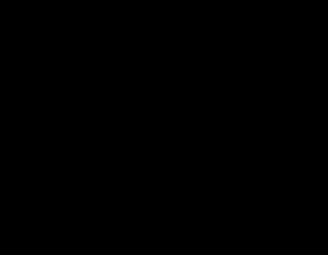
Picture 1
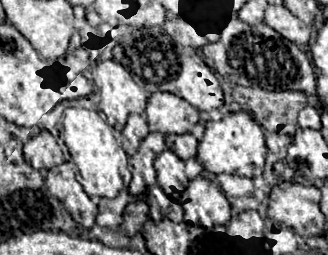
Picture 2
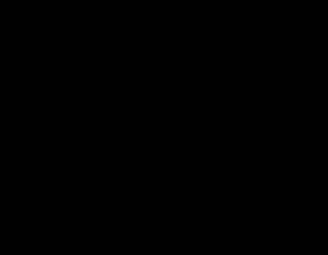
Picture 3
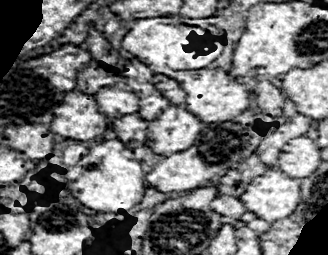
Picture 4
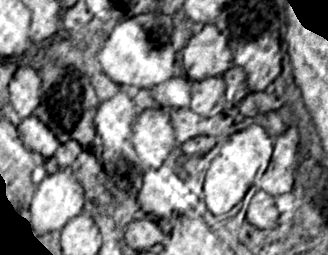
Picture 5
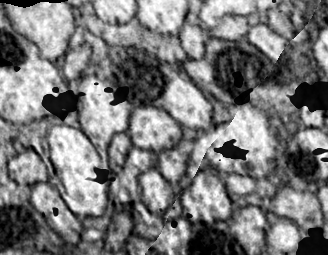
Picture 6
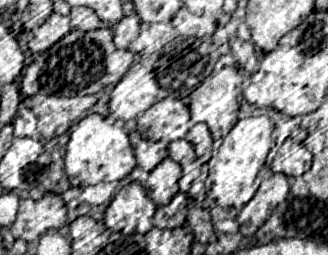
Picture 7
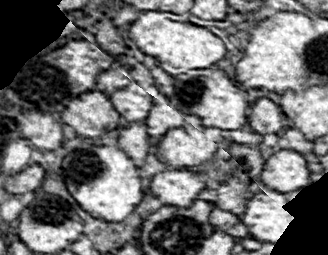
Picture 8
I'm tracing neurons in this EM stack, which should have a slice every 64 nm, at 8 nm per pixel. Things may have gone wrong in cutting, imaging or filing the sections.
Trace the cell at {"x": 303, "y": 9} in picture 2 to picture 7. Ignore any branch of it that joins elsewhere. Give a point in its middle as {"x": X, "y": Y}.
{"x": 38, "y": 10}

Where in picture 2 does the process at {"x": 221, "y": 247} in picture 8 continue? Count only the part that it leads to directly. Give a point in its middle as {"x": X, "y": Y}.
{"x": 253, "y": 13}

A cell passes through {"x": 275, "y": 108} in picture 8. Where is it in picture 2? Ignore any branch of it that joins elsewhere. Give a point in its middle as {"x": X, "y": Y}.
{"x": 77, "y": 63}

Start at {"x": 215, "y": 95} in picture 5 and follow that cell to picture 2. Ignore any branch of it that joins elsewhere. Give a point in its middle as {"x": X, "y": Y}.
{"x": 170, "y": 176}

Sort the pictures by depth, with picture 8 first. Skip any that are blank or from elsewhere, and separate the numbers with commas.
8, 5, 4, 6, 7, 2

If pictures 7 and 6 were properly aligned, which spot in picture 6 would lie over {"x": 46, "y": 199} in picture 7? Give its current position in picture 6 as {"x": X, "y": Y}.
{"x": 290, "y": 189}

